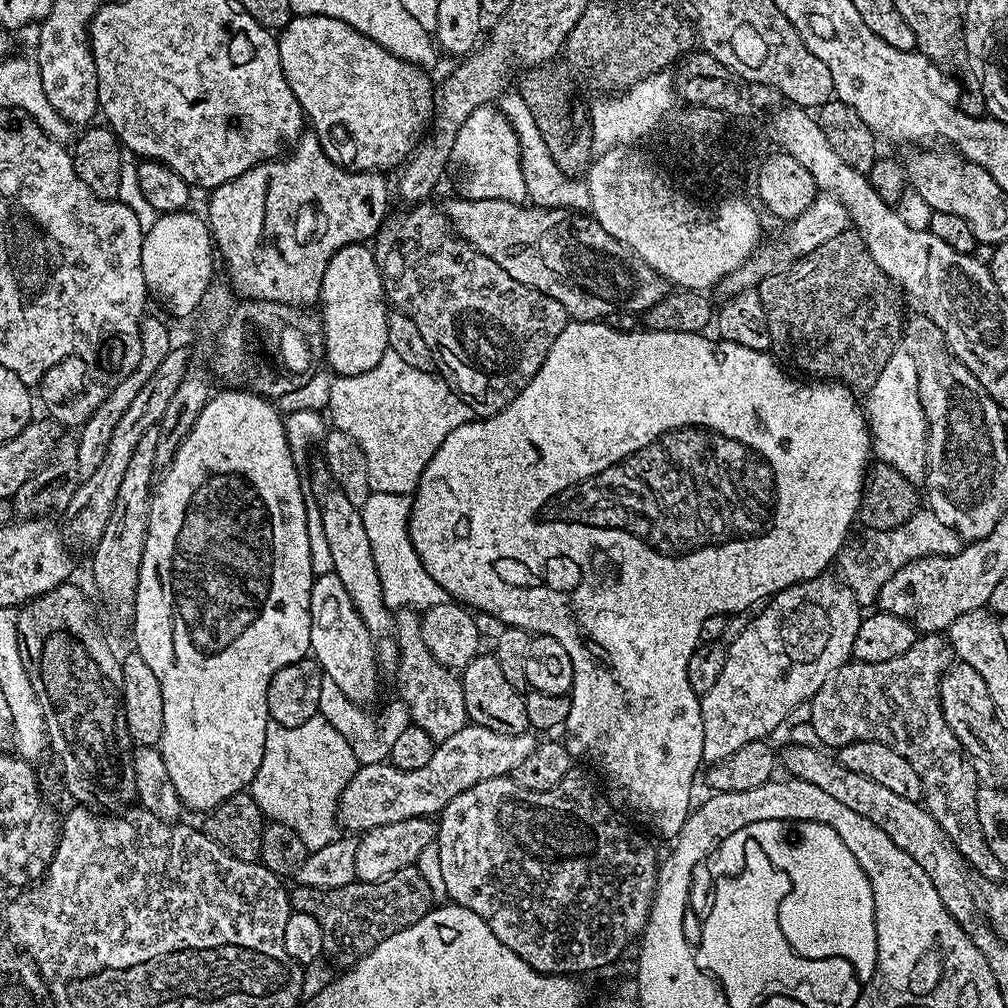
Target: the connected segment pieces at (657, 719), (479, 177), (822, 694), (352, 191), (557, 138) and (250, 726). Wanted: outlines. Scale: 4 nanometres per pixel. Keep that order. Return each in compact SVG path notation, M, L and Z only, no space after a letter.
M606 322L568 323L562 330L562 334L558 334L558 338L554 338L554 346L550 346L550 354L546 354L546 362L542 362L538 374L534 374L534 378L530 378L526 390L522 390L522 394L518 394L518 398L514 398L514 402L510 402L510 406L506 406L501 412L493 416L474 418L470 422L458 426L458 430L450 430L450 434L446 434L442 446L438 446L438 450L434 450L434 458L430 458L426 470L422 470L422 478L412 496L412 513L408 523L410 542L422 562L422 566L426 566L426 574L430 574L430 578L434 578L434 582L438 582L438 586L442 586L442 590L446 590L446 594L453 601L459 602L477 613L485 612L486 615L501 620L499 622L501 625L510 628L525 628L529 634L549 636L558 642L562 642L562 647L566 649L566 654L570 654L570 662L574 666L574 682L570 693L570 718L566 725L568 752L577 761L589 760L600 771L600 776L604 779L605 785L603 784L603 787L606 789L606 795L617 809L623 810L625 813L633 812L638 819L645 820L658 835L669 836L669 838L679 836L689 812L694 807L692 783L696 780L696 771L702 768L704 764L700 697L690 686L690 678L686 674L690 654L694 654L697 644L700 643L699 631L702 630L702 622L706 622L706 618L729 617L733 613L755 609L761 602L767 601L776 593L786 590L790 586L800 584L804 580L813 580L816 576L825 575L831 569L828 568L831 564L833 567L834 561L840 555L840 549L849 539L850 533L848 531L851 530L852 523L854 525L857 523L860 499L864 493L864 473L868 470L870 453L872 452L872 436L868 432L866 413L853 389L839 382L803 384L802 381L787 376L776 365L778 360L775 355L768 352L755 352L746 346L738 346L729 340L716 338L707 340L706 337L707 335L699 332L666 332L663 330L657 330L657 332L643 332L643 330L619 332L611 328Z
M493 105L479 107L466 118L455 138L450 162L453 167L456 165L466 169L463 193L467 198L520 202L527 197L517 134L504 113Z
M924 634L906 654L890 658L890 662L863 666L843 664L812 695L810 731L821 740L821 745L829 744L824 746L832 750L859 740L882 742L898 750L898 754L918 770L924 783L922 803L938 826L942 826L977 873L980 871L992 880L988 882L1000 882L1006 870L1002 862L994 858L990 846L986 846L986 838L982 838L978 826L976 771L940 709L940 680L953 663L954 653L947 639L940 634Z
M311 130L295 141L292 150L289 160L277 158L255 164L250 170L238 174L238 178L211 189L206 221L215 251L221 261L224 259L227 283L237 297L308 308L320 299L322 274L326 274L330 258L347 244L371 241L384 225L389 215L390 184L380 177L383 175L379 171L350 172L330 162Z
M529 71L528 77L518 85L520 97L526 102L558 170L562 170L569 178L579 177L587 173L589 164L594 159L592 134L587 115L576 112L576 104L568 100L568 80L560 72Z
M247 390L218 391L207 400L205 408L198 414L193 428L178 446L173 461L163 469L152 494L152 505L148 511L148 533L144 539L142 566L136 591L136 619L130 632L136 635L135 651L146 658L146 666L154 670L162 686L164 703L164 733L158 749L166 764L166 774L177 790L183 807L207 814L217 808L226 798L245 791L262 766L262 754L266 746L268 719L268 683L282 666L305 659L311 653L310 642L310 590L314 573L310 566L310 534L306 522L306 503L299 485L302 472L296 468L287 444L284 416L277 411L271 399L258 396Z

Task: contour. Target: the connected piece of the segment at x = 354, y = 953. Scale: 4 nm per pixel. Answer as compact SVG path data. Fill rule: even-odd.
M416 866L403 868L390 878L373 884L353 882L341 888L293 887L290 892L292 912L305 912L314 917L324 931L324 949L340 966L351 966L378 942L414 926L434 907L434 895Z

